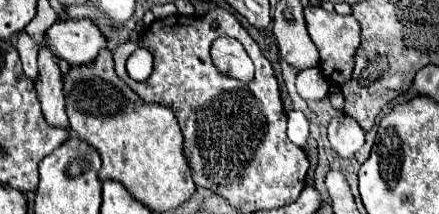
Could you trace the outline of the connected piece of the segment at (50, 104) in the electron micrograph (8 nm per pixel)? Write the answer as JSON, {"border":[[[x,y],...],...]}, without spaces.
{"border":[[[44,43],[38,53],[38,77],[34,83],[36,83],[36,95],[42,105],[42,115],[46,123],[58,129],[70,129],[64,111],[62,73],[56,65],[56,53],[52,53]]]}

